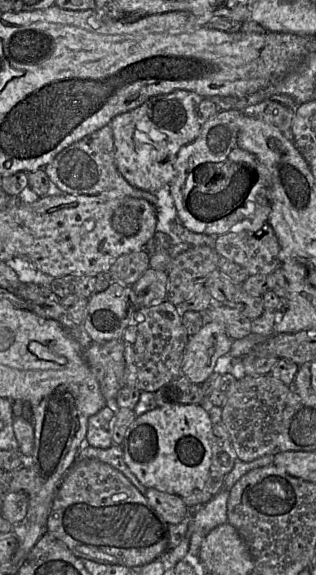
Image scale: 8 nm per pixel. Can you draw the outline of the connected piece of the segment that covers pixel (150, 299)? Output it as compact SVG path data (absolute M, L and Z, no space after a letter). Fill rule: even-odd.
M149 267L131 286L139 307L148 307L166 301L168 272Z

